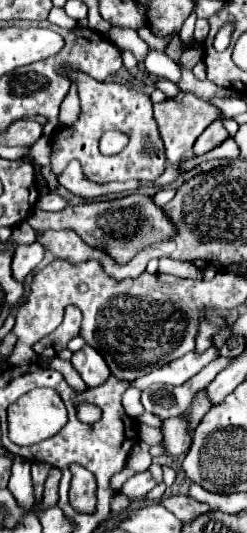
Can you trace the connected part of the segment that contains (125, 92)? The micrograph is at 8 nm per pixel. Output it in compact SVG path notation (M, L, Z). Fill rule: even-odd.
M71 73L71 79L79 83L81 113L79 119L63 129L57 129L51 139L51 169L59 175L69 161L77 159L87 175L95 183L109 181L155 181L165 171L165 149L159 137L159 129L153 117L153 101L147 93L135 91L123 83L113 81L95 81L85 73ZM115 129L129 133L129 145L117 155L103 155L99 151L99 139L105 131Z

